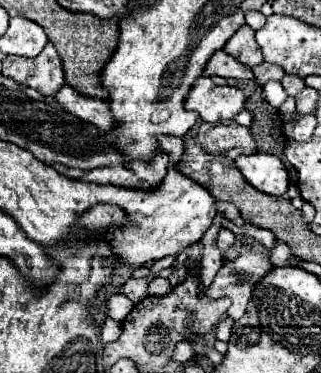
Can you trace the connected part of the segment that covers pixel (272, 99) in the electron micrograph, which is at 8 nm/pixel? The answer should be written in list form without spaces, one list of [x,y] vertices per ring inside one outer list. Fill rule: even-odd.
[[[272,79],[270,83],[264,85],[264,99],[266,99],[270,105],[280,107],[280,105],[288,99],[288,93],[286,93],[286,89],[282,87],[280,81],[274,81],[274,79]]]

